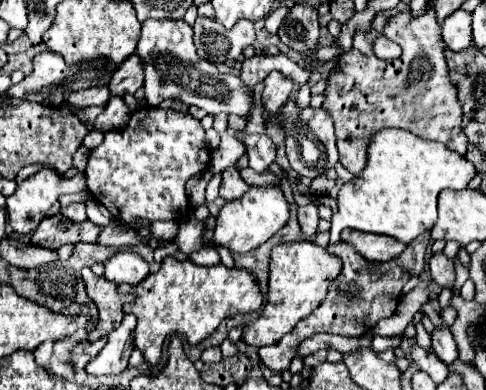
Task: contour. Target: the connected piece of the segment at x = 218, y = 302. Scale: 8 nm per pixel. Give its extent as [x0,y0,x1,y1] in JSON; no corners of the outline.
[120,256,262,364]

